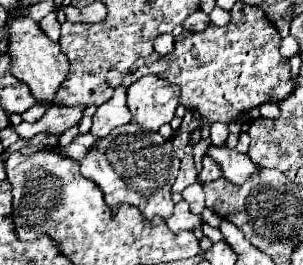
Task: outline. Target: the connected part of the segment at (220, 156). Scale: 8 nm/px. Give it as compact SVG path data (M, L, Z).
M210 145L208 155L222 167L224 177L234 185L246 183L260 169L250 161L250 157L246 153L238 153L236 149L228 149L226 145L224 147Z

